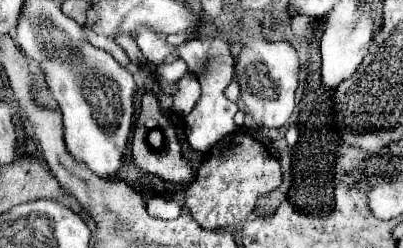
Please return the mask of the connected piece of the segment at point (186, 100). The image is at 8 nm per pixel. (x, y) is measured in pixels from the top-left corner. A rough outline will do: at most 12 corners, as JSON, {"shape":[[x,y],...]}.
{"shape":[[192,72],[178,80],[174,112],[188,116],[200,98]]}

